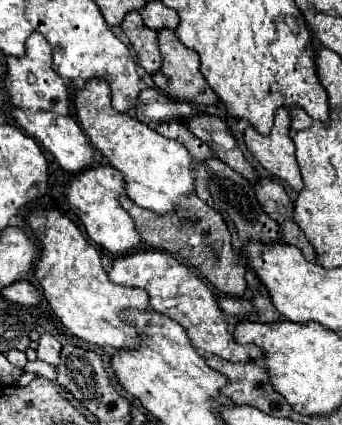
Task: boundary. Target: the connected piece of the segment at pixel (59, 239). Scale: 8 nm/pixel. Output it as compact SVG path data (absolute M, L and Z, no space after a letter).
M46 210L44 214L30 214L30 226L42 242L40 262L36 266L36 278L44 290L44 296L62 320L62 324L78 338L114 350L136 350L142 340L134 326L130 326L122 316L124 310L152 310L148 294L142 288L124 288L108 280L108 272L102 266L98 250L86 240L80 228L56 210Z

